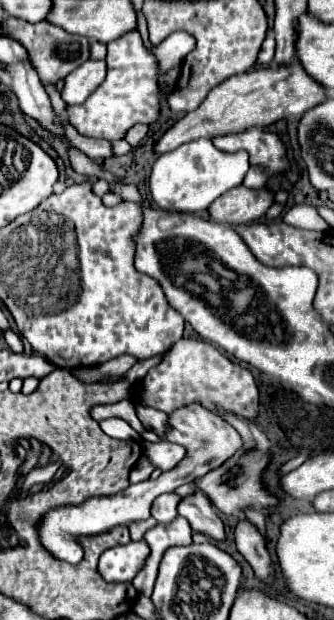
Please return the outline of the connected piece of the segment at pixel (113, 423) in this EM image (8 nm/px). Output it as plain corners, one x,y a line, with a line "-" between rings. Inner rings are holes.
106,419
106,421
100,421
100,427
102,427
108,435
112,435
112,437
128,439
128,441
132,441
132,439
140,441
140,435
138,435
126,421
122,421
122,419

